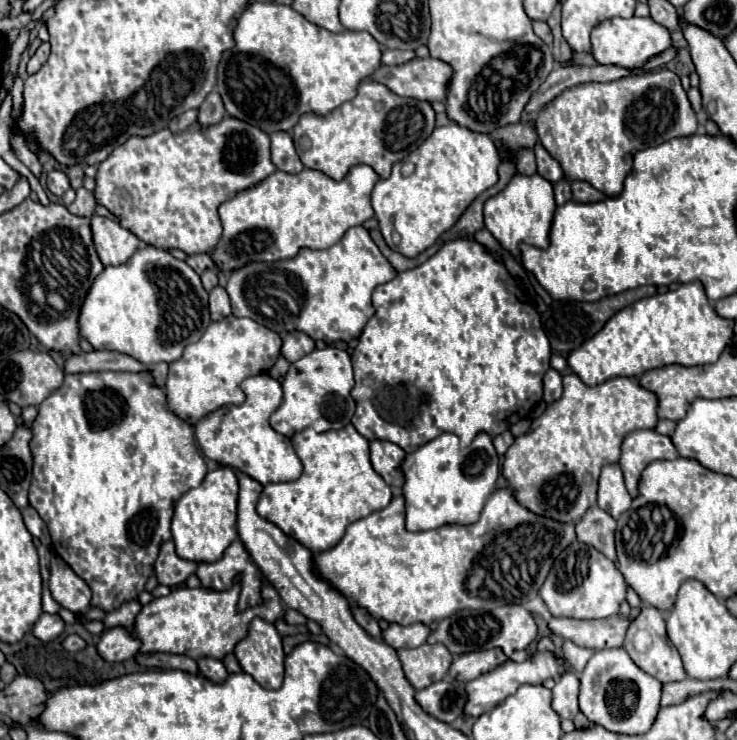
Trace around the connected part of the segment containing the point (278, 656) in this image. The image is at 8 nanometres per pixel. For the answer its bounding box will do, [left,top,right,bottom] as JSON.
[235,619,283,689]

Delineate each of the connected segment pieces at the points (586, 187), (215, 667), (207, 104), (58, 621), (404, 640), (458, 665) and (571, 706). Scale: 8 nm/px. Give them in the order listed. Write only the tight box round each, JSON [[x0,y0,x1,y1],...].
[[571,181,605,203],[197,659,229,685],[197,91,227,129],[33,613,65,641],[383,623,431,649],[449,649,507,683],[553,671,579,719]]

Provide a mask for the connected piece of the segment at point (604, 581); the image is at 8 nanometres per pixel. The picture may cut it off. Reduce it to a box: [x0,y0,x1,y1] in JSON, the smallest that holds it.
[539,541,627,619]

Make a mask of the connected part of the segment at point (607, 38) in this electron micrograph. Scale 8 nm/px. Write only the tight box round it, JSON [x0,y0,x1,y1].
[591,17,671,69]

